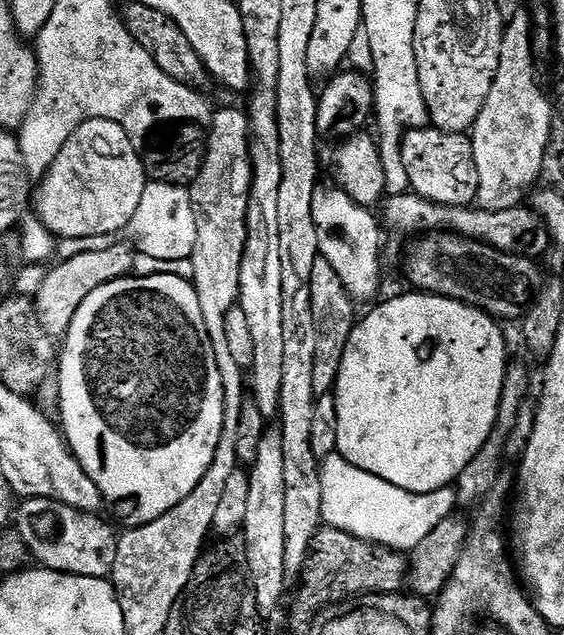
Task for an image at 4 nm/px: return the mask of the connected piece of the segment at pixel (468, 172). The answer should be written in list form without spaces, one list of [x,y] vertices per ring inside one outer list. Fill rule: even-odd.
[[[434,127],[408,129],[403,135],[401,159],[409,175],[410,192],[449,207],[470,206],[478,198],[477,163],[467,133],[446,133]]]

